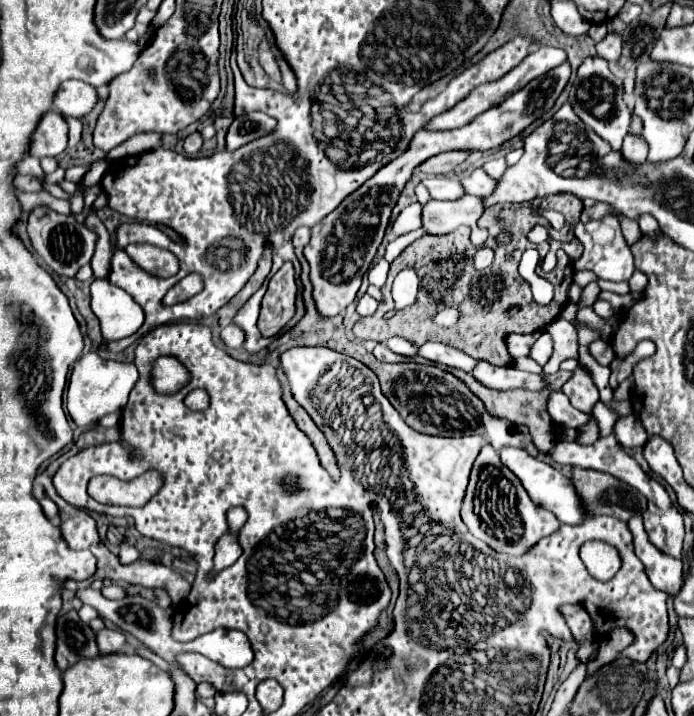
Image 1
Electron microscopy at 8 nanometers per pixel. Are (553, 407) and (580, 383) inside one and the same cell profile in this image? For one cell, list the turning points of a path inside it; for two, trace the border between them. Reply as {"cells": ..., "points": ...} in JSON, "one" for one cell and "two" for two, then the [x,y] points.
{"cells":"two","points":[[561,390],[568,396],[568,399],[570,399],[572,405],[578,411],[590,415]]}

